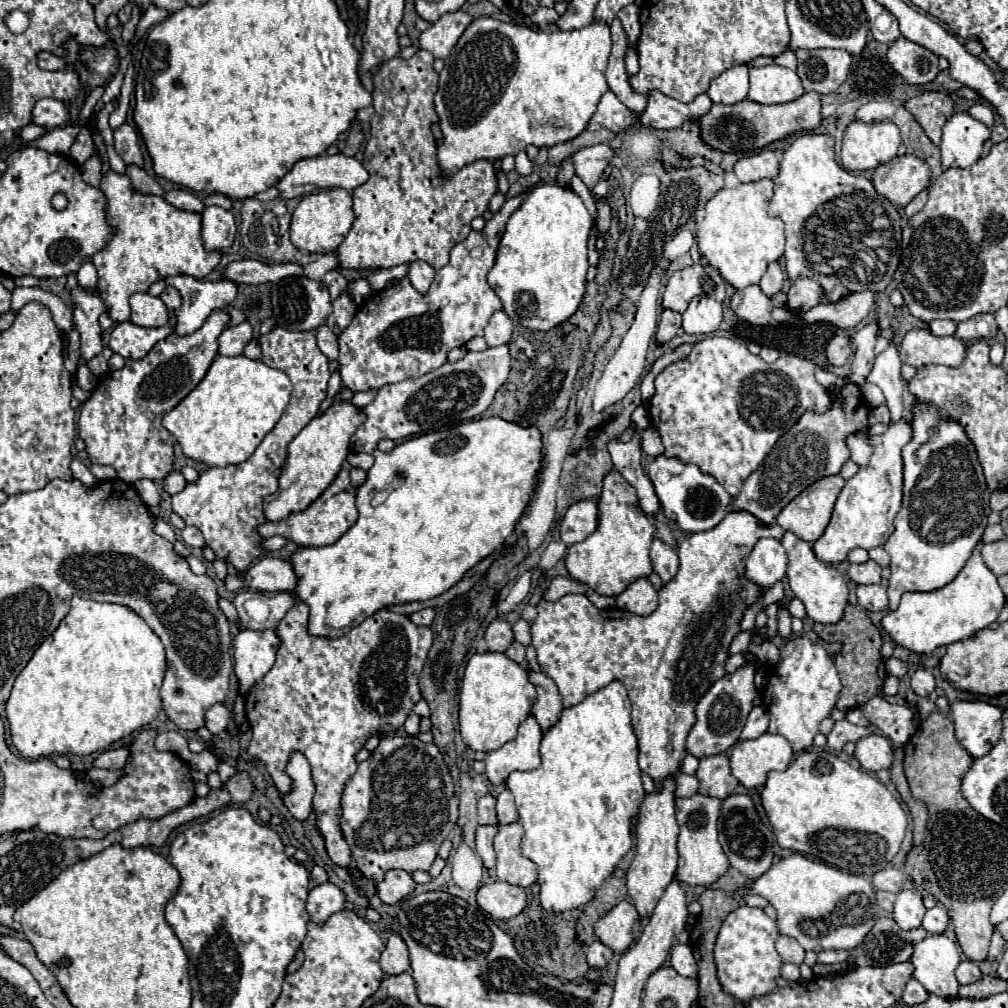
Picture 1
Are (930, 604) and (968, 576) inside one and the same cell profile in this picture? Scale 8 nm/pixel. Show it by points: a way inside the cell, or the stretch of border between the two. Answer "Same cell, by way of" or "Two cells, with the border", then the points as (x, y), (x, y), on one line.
Same cell, by way of (957, 604)

